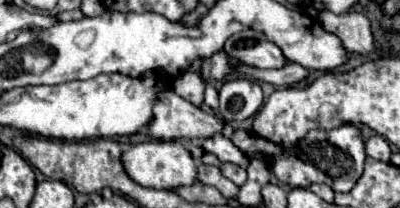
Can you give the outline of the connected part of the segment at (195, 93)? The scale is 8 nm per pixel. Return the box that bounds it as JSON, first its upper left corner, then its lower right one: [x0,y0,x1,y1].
[173,72,205,108]

